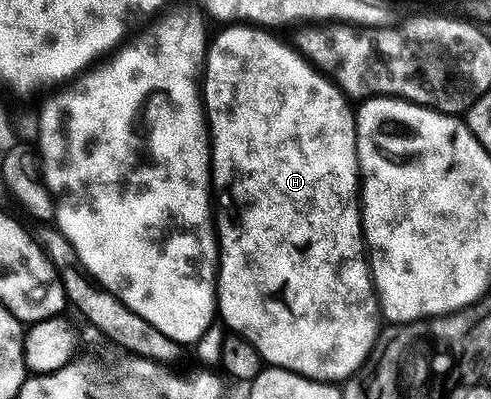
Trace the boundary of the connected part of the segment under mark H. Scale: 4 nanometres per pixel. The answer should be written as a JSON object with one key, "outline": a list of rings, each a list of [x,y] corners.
{"outline":[[[244,22],[225,26],[208,45],[203,65],[203,103],[209,125],[209,157],[211,158],[211,188],[215,193],[215,231],[219,245],[217,265],[217,311],[220,323],[229,332],[237,332],[255,350],[259,350],[266,365],[291,370],[312,380],[344,382],[361,369],[361,363],[371,354],[383,327],[383,317],[377,306],[377,292],[369,274],[365,235],[361,229],[361,174],[357,167],[357,117],[344,92],[322,72],[318,72],[292,43],[280,40],[280,35],[260,26]]]}

